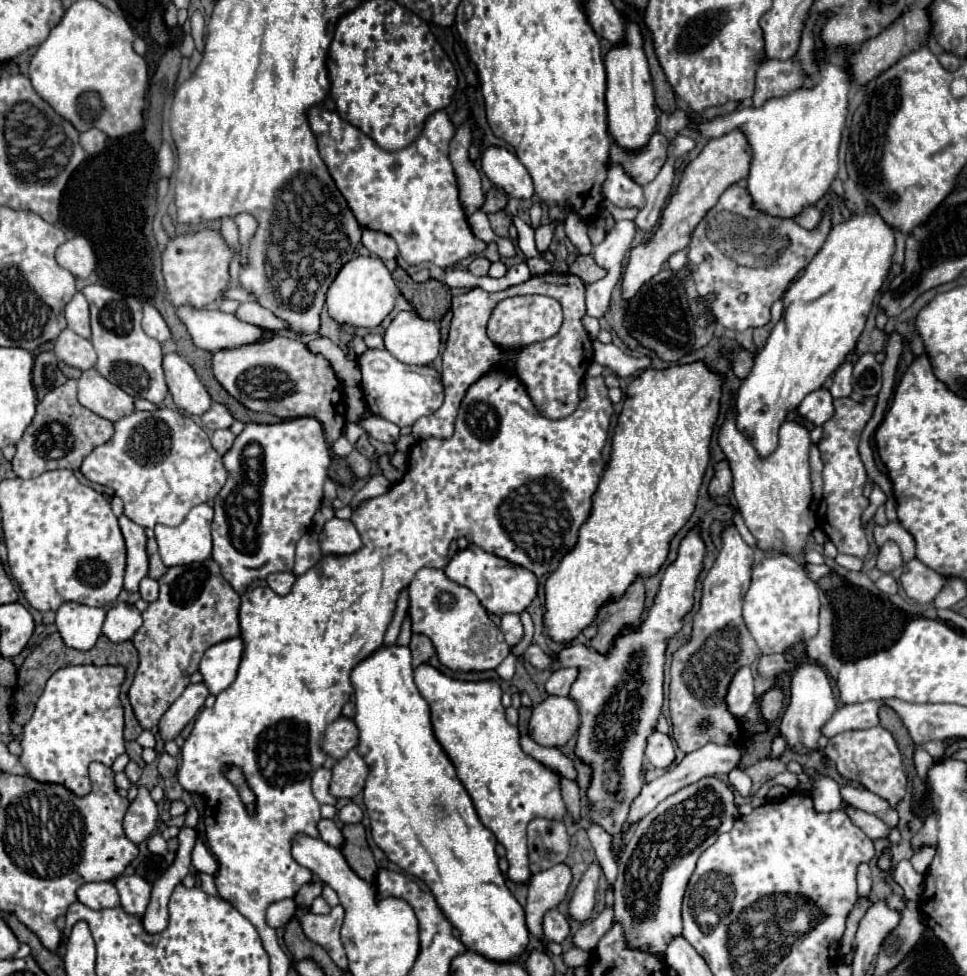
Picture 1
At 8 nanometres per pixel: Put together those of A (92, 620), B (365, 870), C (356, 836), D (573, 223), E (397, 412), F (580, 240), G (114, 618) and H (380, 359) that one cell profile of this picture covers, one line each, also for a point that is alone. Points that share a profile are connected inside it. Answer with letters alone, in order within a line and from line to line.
A
B C
D F
E H
G

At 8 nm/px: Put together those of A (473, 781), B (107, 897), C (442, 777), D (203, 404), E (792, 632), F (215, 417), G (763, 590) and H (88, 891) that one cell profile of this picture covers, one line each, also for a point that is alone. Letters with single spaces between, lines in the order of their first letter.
A
B H
C
D
E G
F

